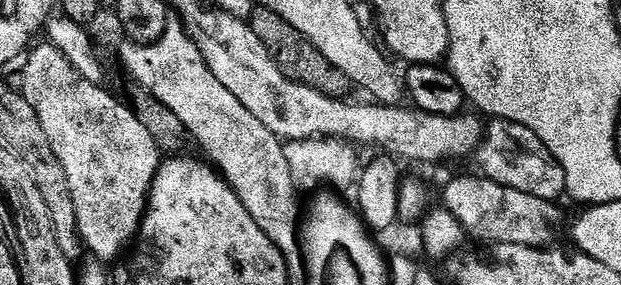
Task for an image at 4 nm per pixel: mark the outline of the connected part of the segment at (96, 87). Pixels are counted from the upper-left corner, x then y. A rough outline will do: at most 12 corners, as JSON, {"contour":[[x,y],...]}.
{"contour":[[56,47],[22,95],[68,176],[83,247],[121,259],[160,165],[127,103]]}

